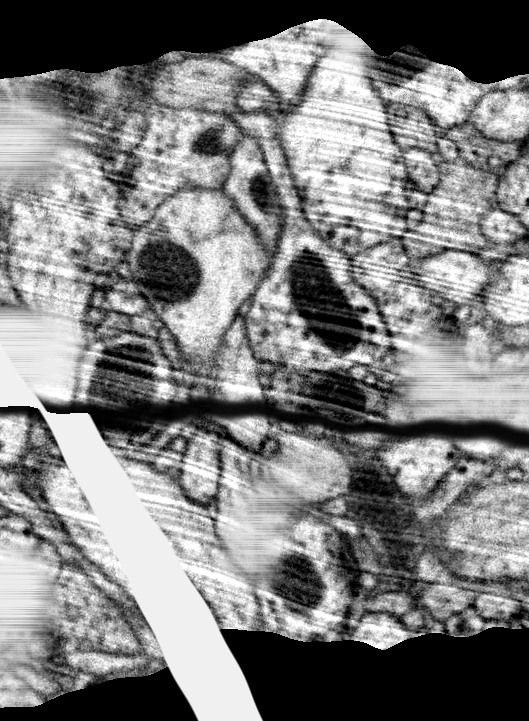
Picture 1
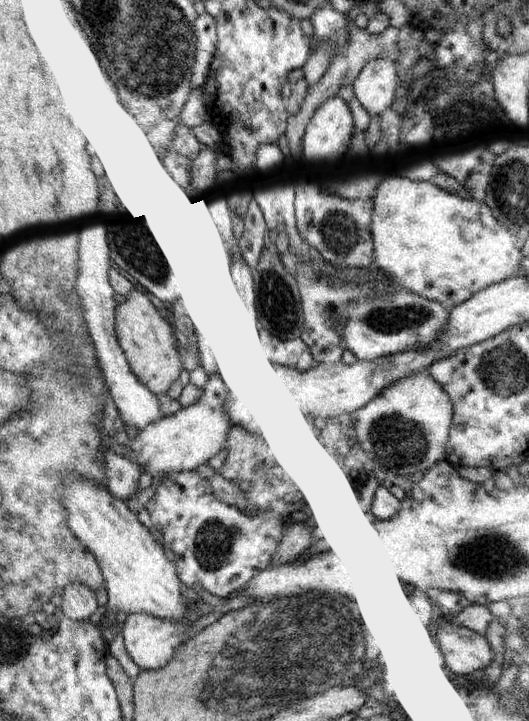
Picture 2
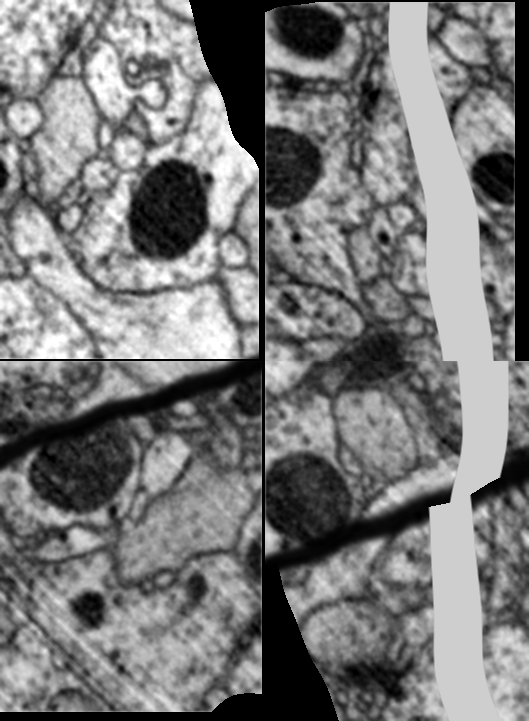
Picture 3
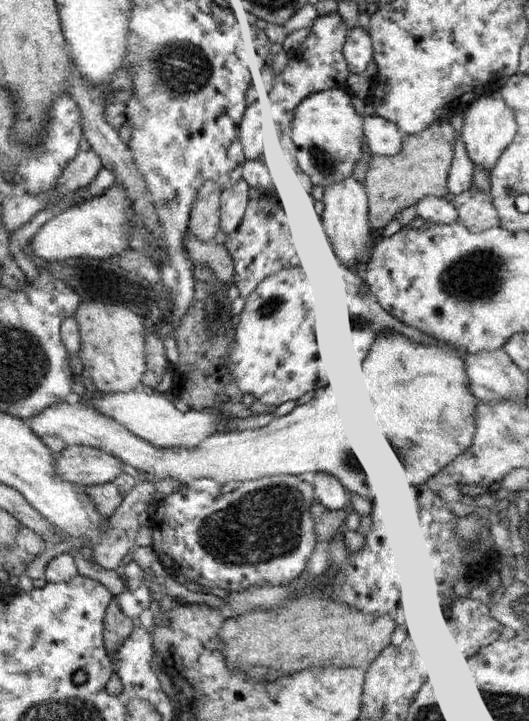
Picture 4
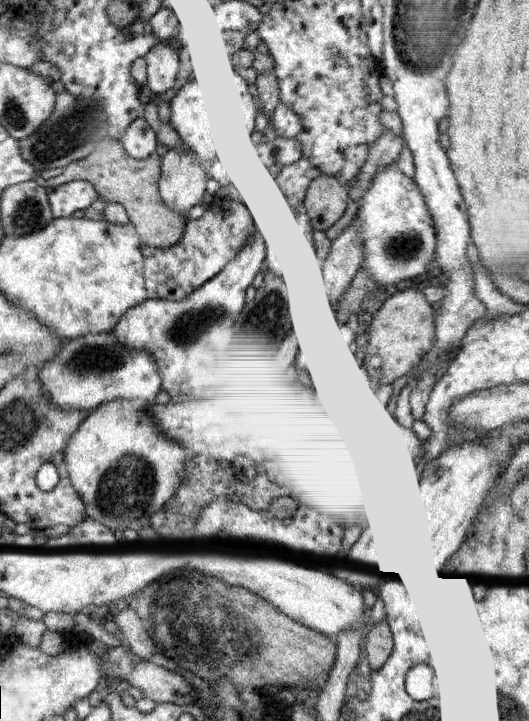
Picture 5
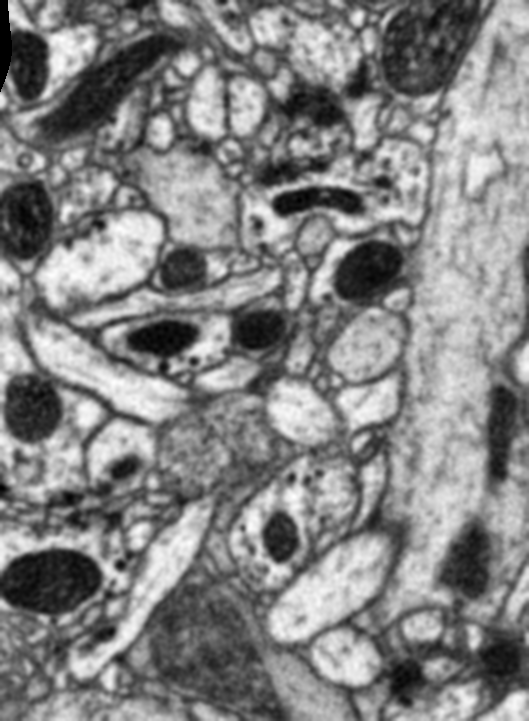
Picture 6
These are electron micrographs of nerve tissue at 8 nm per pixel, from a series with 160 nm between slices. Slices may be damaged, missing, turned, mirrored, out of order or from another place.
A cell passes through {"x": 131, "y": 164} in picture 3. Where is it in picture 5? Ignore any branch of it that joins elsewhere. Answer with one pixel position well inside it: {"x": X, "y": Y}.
{"x": 26, "y": 211}

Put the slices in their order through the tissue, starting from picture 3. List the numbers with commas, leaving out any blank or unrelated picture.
3, 4, 1, 5, 2, 6

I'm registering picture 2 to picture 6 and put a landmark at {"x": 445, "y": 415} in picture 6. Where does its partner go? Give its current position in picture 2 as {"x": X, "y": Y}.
{"x": 72, "y": 406}

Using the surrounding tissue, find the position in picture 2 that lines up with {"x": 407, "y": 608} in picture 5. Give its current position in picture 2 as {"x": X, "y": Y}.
{"x": 90, "y": 628}

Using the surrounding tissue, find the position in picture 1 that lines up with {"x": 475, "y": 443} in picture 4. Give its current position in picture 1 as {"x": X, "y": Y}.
{"x": 173, "y": 177}

